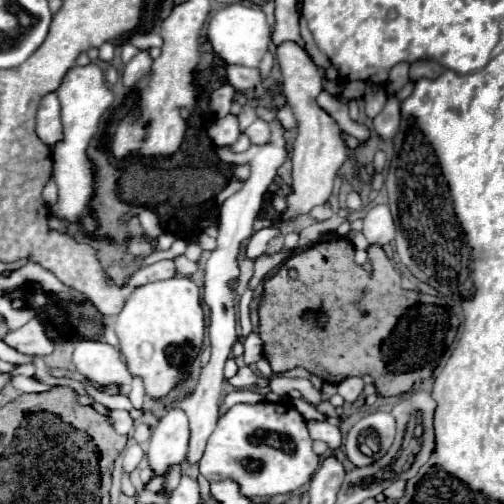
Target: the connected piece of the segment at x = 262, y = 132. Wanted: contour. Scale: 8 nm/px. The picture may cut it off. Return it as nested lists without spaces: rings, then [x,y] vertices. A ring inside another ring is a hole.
[[[257,119],[245,133],[249,135],[253,145],[265,145],[265,143],[269,143],[269,123],[263,121],[263,119]]]

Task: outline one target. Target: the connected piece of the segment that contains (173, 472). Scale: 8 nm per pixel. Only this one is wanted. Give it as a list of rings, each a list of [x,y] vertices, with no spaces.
[[[179,465],[169,467],[169,475],[167,475],[167,481],[165,481],[167,493],[171,493],[171,491],[179,485],[179,479],[181,479],[181,467],[179,467]]]

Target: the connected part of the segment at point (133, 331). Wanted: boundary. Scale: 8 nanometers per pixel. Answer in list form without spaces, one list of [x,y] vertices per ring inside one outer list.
[[[183,275],[137,287],[117,315],[115,333],[121,353],[133,377],[141,377],[145,393],[161,401],[179,381],[189,377],[189,369],[201,351],[205,337],[205,313],[201,307],[199,287]]]

